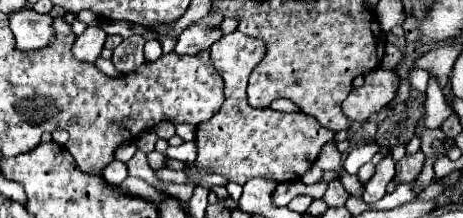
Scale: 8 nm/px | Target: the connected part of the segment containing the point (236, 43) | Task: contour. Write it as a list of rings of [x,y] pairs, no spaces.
[[[240,31],[224,35],[210,47],[212,63],[224,79],[226,101],[222,109],[210,119],[198,125],[198,169],[210,169],[212,173],[226,175],[230,181],[244,185],[250,177],[270,177],[278,183],[298,181],[316,161],[324,143],[334,137],[334,131],[318,125],[306,113],[282,113],[274,109],[254,109],[248,105],[246,88],[248,79],[266,53],[264,43],[250,39]]]

